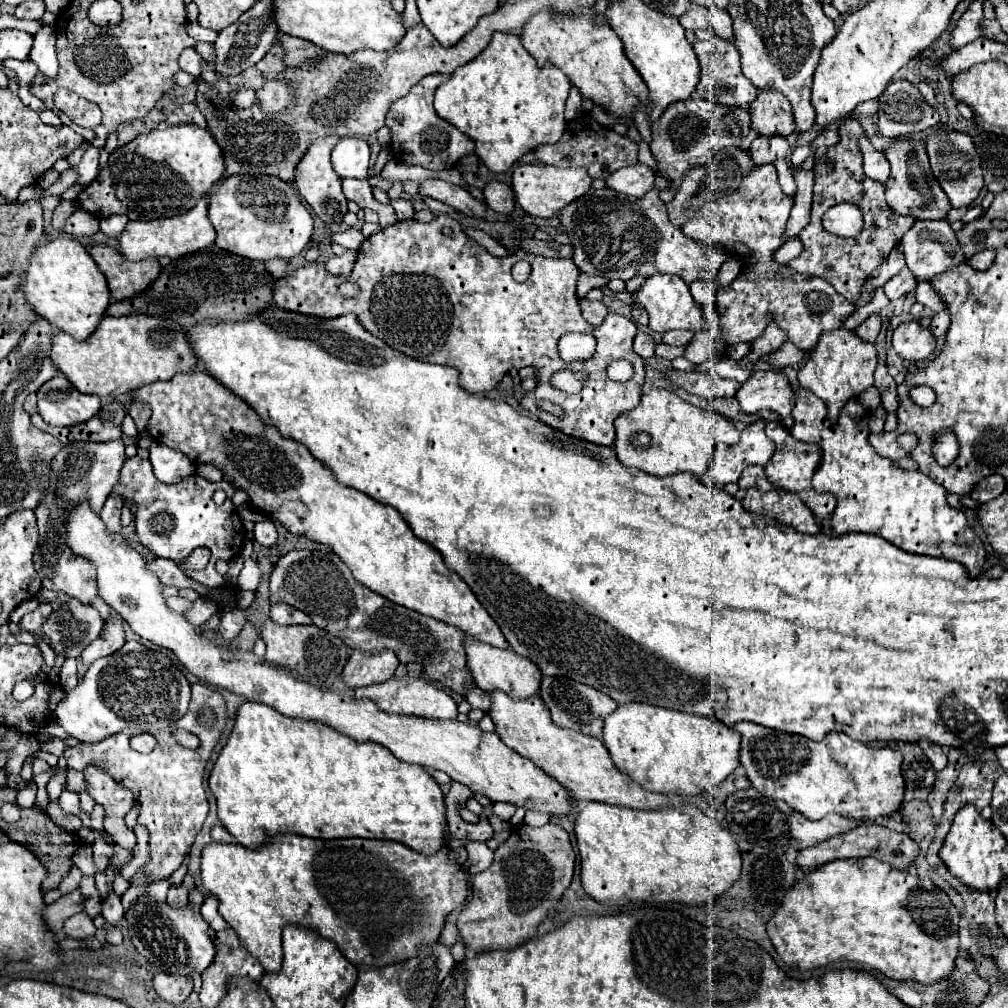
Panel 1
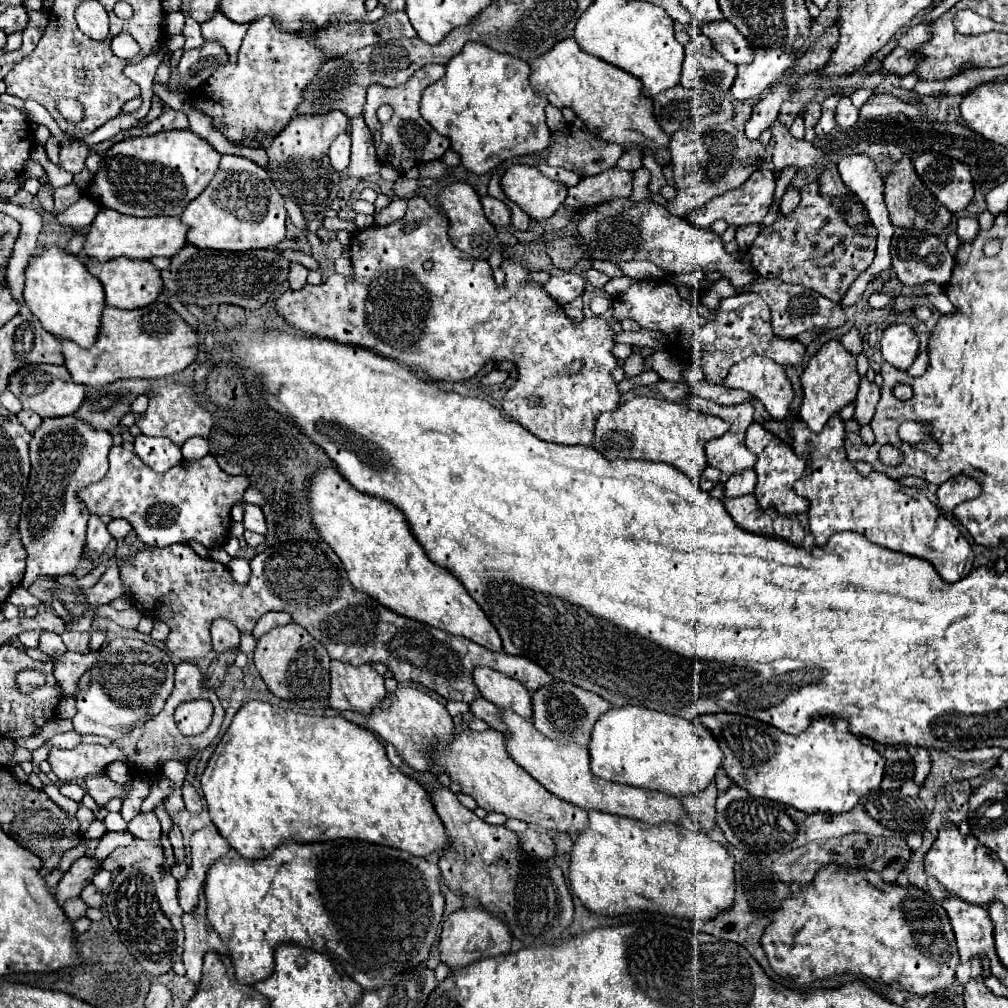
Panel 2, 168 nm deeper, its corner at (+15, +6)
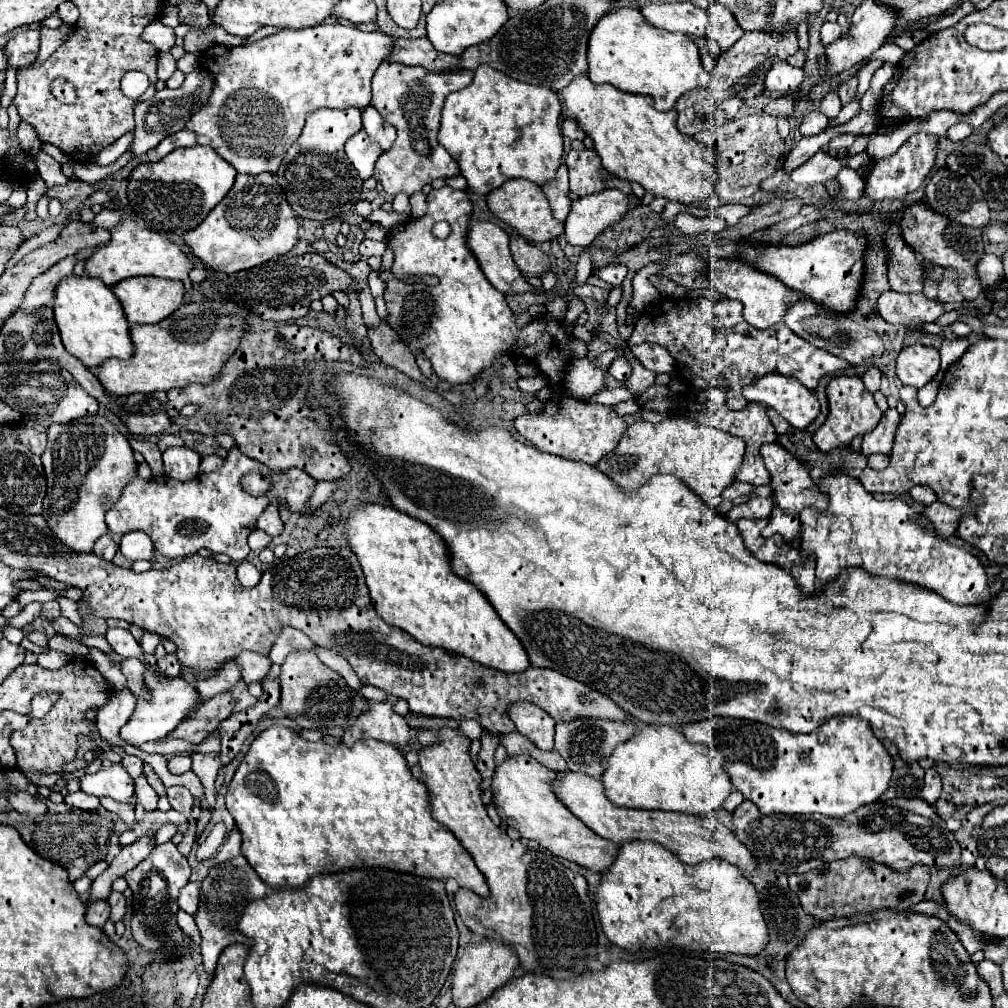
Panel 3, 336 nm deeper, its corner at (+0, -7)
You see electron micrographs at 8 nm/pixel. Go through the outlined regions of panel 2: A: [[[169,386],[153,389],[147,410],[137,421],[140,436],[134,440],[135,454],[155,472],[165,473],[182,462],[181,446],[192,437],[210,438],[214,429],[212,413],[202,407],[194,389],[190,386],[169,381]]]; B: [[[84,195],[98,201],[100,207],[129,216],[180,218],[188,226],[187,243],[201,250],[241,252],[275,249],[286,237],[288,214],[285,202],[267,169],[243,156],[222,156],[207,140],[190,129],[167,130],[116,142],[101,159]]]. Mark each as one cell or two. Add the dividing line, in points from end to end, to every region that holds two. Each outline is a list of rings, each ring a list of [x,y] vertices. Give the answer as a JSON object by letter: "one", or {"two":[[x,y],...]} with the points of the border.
{"A":{"two":[[142,434],[168,437],[180,447]]},"B":{"two":[[222,156],[208,184],[182,210],[180,217]]}}

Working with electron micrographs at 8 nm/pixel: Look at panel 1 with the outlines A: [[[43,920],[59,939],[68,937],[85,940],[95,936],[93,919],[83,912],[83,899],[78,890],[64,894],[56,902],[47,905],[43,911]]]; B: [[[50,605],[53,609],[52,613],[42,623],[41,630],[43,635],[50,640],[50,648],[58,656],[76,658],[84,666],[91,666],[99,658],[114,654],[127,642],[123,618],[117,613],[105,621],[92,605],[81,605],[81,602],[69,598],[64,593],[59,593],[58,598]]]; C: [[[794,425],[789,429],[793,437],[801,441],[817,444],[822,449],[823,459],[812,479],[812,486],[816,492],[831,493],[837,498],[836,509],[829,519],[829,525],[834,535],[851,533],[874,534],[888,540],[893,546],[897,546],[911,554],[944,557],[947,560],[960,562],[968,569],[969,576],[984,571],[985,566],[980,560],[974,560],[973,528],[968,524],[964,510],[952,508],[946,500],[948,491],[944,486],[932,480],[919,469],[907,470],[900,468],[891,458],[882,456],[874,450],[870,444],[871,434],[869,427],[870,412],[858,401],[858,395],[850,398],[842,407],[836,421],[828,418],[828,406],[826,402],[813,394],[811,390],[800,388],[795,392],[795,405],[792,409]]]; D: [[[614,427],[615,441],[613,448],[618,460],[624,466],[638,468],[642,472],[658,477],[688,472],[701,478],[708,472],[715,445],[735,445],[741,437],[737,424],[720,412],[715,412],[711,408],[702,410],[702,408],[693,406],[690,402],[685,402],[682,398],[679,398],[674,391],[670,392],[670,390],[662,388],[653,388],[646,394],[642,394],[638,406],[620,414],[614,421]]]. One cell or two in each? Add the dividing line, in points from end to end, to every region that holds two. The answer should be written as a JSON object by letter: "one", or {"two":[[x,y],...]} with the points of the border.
{"A":{"two":[[82,911],[71,915],[63,922],[62,931],[65,936]]},"B":{"two":[[105,621],[99,634],[81,650],[79,658]]},"C":"one","D":"one"}

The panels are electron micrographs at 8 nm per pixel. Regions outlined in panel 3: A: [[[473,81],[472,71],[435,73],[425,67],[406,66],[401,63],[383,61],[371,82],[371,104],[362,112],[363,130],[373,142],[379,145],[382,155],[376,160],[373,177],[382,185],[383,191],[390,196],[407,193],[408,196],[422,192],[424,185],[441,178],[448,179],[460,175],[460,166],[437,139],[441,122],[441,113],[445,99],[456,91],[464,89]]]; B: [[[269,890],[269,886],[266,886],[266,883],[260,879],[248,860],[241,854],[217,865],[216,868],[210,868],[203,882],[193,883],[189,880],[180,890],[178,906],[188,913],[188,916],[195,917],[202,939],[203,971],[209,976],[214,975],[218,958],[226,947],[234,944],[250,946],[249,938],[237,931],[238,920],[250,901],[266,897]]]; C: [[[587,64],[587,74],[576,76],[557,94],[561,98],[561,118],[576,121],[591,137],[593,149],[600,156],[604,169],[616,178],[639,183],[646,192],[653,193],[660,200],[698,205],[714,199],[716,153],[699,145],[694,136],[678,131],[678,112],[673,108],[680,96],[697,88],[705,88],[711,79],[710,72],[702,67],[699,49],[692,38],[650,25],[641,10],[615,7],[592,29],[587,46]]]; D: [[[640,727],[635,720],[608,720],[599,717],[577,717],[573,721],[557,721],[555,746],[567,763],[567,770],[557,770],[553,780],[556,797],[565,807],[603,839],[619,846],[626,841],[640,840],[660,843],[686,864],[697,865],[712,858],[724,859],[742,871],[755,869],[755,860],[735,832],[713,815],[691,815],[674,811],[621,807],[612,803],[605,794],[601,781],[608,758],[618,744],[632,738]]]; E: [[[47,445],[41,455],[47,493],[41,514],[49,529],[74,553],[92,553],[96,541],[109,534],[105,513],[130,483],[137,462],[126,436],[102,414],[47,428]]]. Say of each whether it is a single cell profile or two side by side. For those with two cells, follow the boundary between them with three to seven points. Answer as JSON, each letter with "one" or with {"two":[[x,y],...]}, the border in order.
{"A":{"two":[[371,104],[396,131],[395,139],[391,145],[382,151]]},"B":{"two":[[202,882],[199,899],[195,916]]},"C":{"two":[[587,74],[594,82],[607,82],[628,92],[646,94],[657,110],[672,108]]},"D":{"two":[[567,770],[584,772],[600,779]]},"E":"one"}

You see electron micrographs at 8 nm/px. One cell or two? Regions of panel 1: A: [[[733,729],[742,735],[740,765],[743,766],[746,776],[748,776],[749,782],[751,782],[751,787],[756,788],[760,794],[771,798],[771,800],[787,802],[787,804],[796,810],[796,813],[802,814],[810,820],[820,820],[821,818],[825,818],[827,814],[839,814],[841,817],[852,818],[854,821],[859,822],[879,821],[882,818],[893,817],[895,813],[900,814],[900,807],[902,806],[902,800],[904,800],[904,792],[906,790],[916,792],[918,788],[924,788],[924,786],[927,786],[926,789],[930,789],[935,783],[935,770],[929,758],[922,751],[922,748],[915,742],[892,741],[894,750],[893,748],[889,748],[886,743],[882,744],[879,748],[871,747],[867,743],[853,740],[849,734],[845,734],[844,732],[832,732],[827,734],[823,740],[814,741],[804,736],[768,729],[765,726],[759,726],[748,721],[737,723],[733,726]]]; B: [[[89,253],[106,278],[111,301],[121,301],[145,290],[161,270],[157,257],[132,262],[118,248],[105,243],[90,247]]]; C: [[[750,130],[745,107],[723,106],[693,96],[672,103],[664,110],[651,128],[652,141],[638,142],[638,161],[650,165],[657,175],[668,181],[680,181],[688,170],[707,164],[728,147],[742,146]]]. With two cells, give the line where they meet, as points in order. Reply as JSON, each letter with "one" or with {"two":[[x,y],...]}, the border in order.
{"A":{"two":[[895,749],[902,755],[900,772],[907,789]]},"B":"one","C":{"two":[[649,143],[649,151],[655,162],[656,171]]}}

